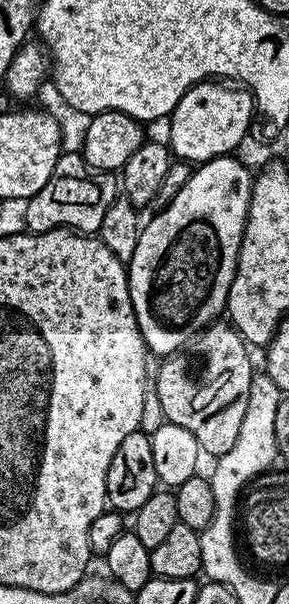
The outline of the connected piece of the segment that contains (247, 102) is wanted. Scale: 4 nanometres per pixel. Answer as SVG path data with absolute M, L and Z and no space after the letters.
M225 81L196 83L194 87L187 89L187 93L183 93L179 105L175 105L173 114L168 116L169 139L167 138L167 146L178 160L190 165L200 165L212 159L218 159L221 155L233 155L236 147L244 141L245 134L247 136L250 134L254 119L253 94L244 86L230 85Z

